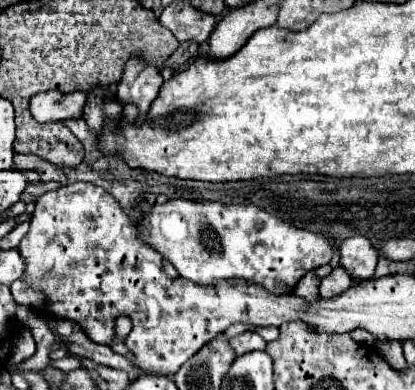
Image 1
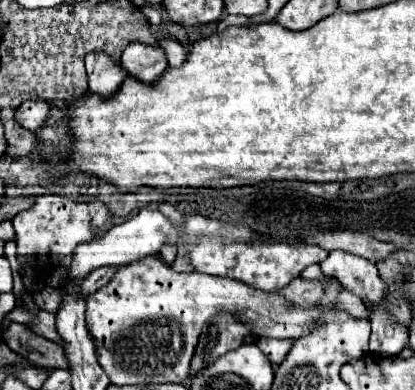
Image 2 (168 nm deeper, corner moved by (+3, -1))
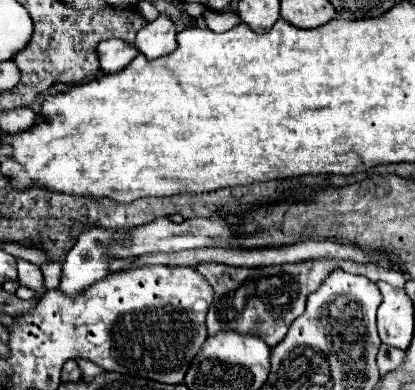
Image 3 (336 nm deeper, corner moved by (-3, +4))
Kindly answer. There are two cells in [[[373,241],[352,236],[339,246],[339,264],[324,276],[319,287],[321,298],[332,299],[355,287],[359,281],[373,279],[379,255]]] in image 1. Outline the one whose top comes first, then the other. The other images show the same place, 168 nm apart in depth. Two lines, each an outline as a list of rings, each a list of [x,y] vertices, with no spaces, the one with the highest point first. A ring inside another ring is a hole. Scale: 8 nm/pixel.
[[[352,236],[339,246],[339,264],[356,281],[373,279],[379,255],[373,241],[365,236]]]
[[[333,267],[333,270],[324,276],[319,287],[319,294],[321,298],[332,299],[333,296],[338,296],[345,292],[350,287],[355,287],[357,284],[355,278],[349,275],[349,272],[344,268]]]

